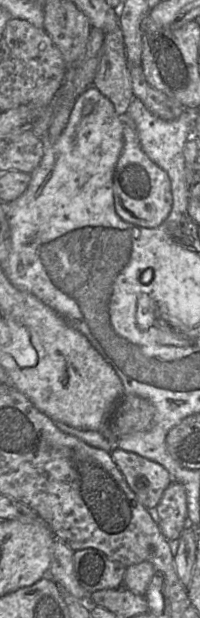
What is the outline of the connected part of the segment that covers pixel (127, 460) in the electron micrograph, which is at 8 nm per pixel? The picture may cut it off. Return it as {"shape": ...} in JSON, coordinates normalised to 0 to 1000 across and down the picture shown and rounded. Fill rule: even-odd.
{"shape":[[[575,727],[555,738],[695,812],[740,825],[780,822],[855,783],[845,764],[795,749],[665,731]]]}

